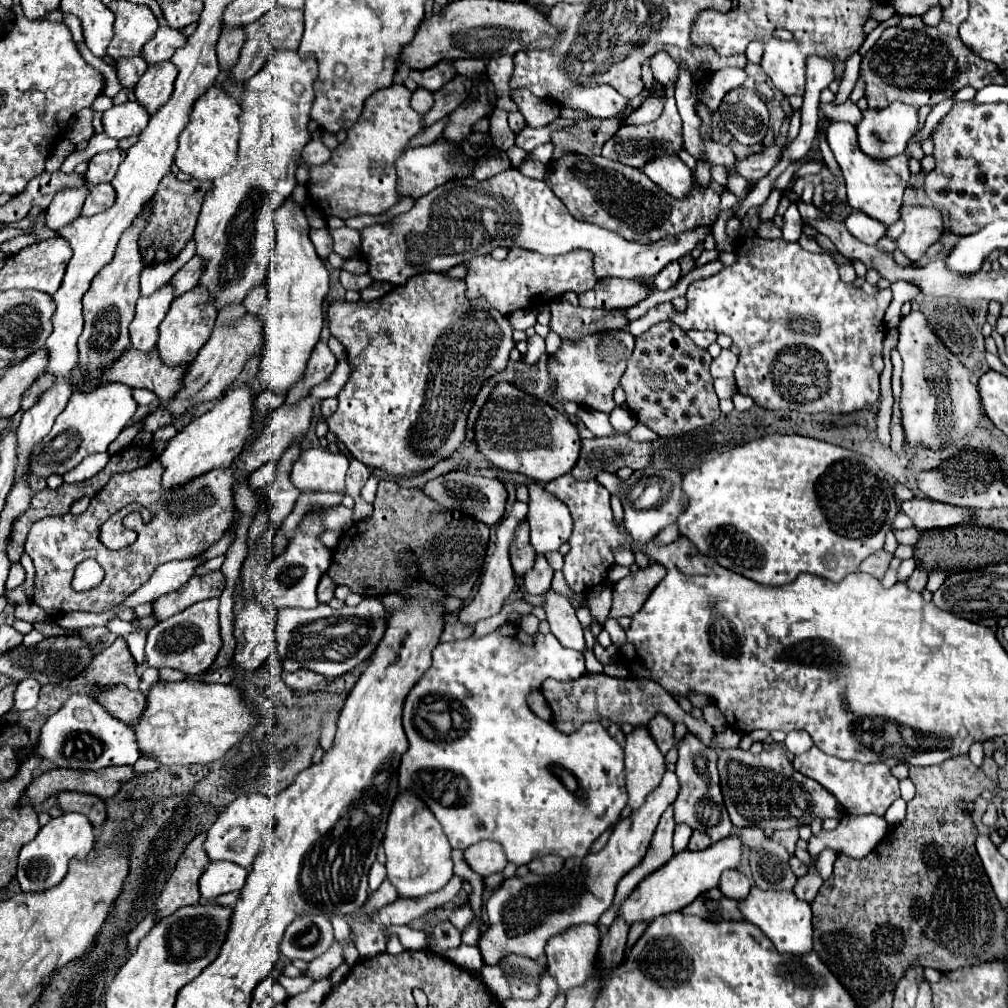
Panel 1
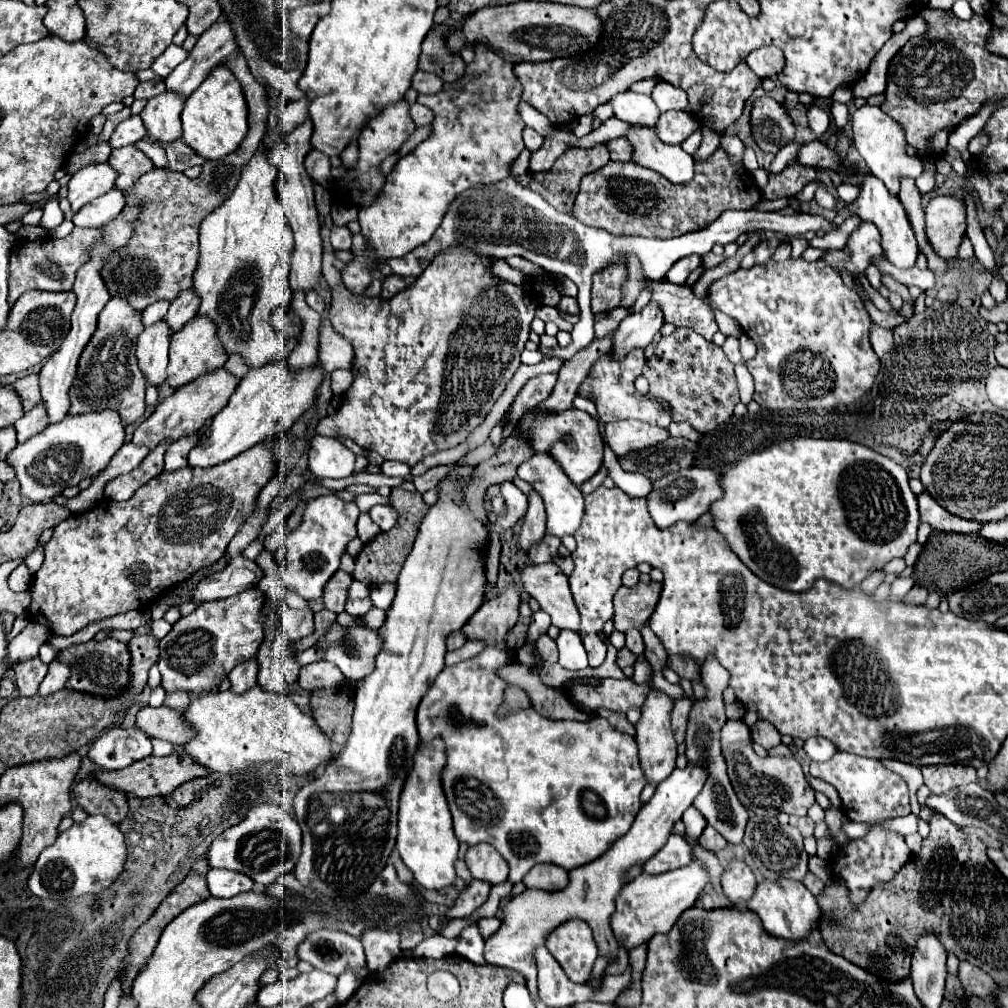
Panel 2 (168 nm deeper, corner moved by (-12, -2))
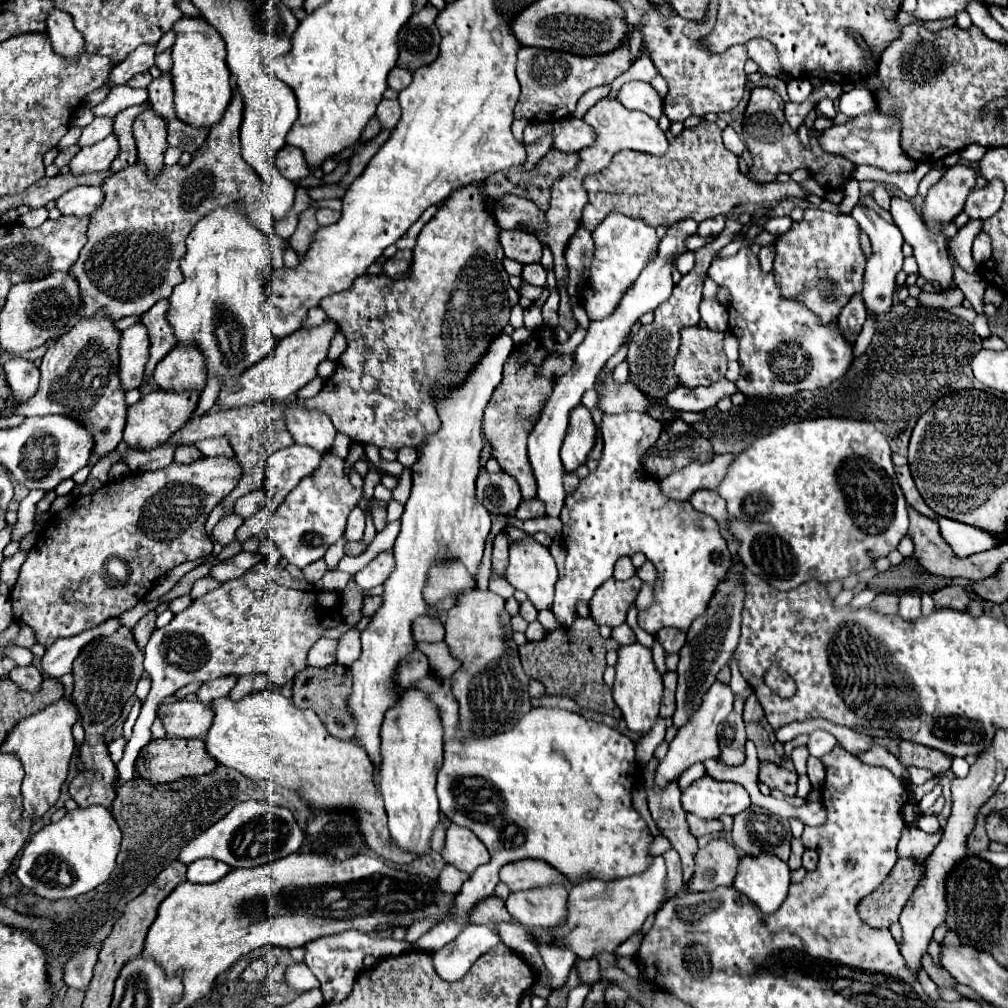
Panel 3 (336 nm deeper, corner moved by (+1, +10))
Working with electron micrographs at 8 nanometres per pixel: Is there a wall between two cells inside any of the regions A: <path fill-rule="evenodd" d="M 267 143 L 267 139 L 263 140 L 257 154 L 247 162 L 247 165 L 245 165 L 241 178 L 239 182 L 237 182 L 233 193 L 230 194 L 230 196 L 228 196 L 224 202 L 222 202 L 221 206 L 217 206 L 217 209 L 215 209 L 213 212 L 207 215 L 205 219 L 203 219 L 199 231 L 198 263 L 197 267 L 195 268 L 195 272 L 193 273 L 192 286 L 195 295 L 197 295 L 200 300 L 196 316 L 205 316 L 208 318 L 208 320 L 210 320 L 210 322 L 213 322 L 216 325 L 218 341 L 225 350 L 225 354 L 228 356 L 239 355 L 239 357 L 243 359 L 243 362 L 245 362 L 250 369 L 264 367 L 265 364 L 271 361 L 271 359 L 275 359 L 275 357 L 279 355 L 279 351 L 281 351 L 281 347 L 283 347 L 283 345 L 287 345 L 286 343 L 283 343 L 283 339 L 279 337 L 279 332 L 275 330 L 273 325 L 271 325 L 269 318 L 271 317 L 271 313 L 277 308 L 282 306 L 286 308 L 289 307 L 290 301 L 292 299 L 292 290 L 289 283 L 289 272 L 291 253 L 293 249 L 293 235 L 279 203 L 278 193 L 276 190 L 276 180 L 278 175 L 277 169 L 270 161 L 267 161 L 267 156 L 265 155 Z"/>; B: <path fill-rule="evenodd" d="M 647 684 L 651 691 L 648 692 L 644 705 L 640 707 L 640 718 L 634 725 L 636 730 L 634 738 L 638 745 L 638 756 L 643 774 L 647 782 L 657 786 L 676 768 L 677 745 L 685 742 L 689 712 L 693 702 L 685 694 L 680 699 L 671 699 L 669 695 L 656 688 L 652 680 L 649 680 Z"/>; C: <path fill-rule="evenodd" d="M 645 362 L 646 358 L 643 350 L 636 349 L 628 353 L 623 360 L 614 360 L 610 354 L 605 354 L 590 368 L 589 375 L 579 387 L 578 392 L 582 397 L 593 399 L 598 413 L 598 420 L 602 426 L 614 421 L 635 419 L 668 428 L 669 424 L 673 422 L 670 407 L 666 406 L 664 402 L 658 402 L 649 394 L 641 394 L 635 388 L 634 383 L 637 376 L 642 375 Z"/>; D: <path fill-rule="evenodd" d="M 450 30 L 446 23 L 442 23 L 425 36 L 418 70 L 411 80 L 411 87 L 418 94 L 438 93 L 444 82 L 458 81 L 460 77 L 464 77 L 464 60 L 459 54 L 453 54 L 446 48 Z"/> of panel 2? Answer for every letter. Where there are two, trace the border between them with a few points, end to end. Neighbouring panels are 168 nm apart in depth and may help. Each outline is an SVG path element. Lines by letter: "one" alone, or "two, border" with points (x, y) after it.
A: one
B: two, border (674, 700), (673, 707), (669, 713), (669, 720), (673, 738), (677, 744)
C: one
D: two, border (418, 70), (435, 72), (444, 81)

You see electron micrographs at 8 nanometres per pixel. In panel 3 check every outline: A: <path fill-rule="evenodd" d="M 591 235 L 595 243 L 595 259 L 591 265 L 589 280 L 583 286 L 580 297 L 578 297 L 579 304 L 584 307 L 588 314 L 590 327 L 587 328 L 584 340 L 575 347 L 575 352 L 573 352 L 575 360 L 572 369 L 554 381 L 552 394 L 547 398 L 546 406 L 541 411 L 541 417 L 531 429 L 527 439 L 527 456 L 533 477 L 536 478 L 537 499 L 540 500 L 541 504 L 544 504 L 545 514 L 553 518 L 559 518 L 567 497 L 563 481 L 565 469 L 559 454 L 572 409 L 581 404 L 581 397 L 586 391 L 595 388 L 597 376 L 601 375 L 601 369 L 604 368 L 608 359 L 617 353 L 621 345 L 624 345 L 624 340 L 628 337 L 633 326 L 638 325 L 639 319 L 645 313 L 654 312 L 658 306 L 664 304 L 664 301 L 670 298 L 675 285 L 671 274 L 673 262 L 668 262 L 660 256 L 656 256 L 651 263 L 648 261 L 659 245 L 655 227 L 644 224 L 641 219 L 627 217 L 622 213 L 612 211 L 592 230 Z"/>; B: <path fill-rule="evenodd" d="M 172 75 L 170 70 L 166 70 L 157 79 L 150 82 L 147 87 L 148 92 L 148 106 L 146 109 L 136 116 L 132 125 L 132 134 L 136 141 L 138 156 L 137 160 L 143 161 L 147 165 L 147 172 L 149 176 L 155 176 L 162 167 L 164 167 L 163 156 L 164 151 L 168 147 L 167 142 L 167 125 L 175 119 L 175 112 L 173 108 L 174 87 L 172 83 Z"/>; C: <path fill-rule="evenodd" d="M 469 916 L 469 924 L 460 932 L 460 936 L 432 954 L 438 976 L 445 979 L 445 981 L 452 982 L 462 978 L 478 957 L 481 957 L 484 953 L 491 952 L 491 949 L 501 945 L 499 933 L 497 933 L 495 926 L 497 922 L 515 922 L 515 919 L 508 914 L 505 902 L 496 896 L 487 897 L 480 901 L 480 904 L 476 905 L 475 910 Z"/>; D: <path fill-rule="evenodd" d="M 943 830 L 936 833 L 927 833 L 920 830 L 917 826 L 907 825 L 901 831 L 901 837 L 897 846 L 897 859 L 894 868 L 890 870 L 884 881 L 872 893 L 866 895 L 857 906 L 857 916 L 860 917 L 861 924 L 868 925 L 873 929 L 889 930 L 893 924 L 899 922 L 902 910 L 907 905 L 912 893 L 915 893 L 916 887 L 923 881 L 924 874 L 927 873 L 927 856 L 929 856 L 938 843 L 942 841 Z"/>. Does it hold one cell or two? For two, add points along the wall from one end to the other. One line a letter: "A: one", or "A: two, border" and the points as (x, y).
A: two, border (648, 261), (620, 298), (615, 308), (601, 319), (590, 320)
B: two, border (149, 103), (150, 107), (167, 122)
C: two, border (469, 924), (486, 925), (496, 931)
D: two, border (899, 858), (912, 857), (918, 861), (925, 859)

